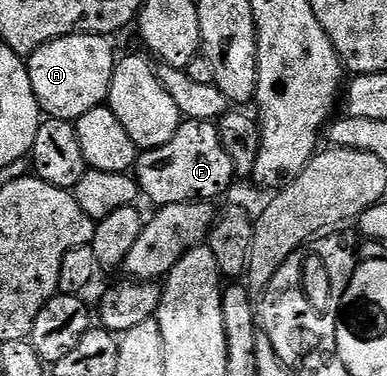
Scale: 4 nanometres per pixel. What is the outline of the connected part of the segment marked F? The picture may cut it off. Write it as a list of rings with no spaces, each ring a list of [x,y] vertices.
[[[183,119],[172,142],[164,142],[159,148],[145,149],[138,157],[136,179],[143,197],[154,203],[189,204],[191,202],[214,202],[236,181],[234,163],[224,150],[224,142],[218,126],[212,120]]]

